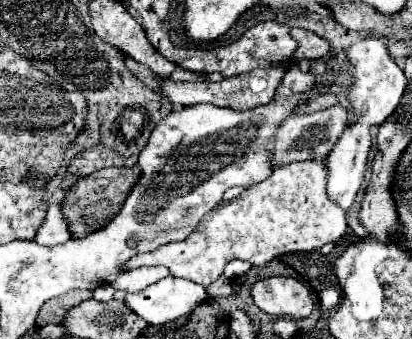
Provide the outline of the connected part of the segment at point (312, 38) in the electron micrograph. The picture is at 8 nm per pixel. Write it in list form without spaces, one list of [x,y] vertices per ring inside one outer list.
[[[291,28],[291,36],[299,42],[299,50],[293,56],[293,64],[299,64],[303,58],[317,60],[329,52],[329,42],[319,38],[317,34],[301,28]]]

